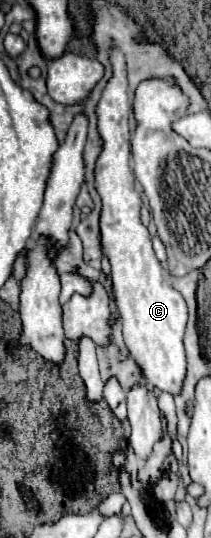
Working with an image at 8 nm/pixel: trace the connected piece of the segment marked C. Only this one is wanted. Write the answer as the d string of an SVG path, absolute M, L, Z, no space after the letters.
M119 50L111 54L113 60L113 78L109 80L99 104L97 104L97 118L99 118L99 134L105 140L105 148L97 160L95 182L99 196L103 200L101 212L101 246L105 256L111 262L111 278L117 308L123 320L123 338L125 346L139 366L143 378L163 392L177 396L181 392L187 362L185 362L185 348L183 348L183 332L187 324L187 304L183 296L173 290L173 286L163 280L163 268L155 258L151 236L147 228L141 224L139 208L141 198L129 168L129 94L127 94L127 78L125 78L125 60Z

